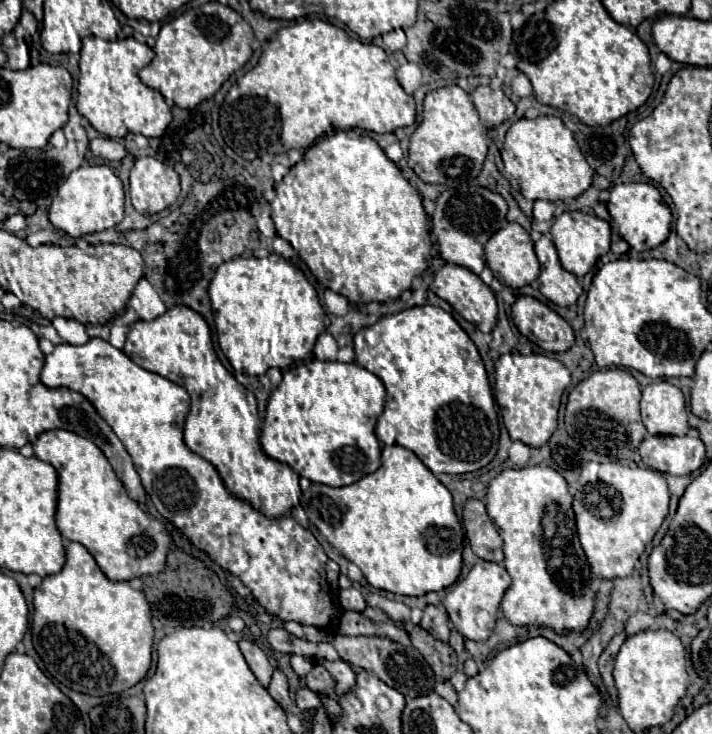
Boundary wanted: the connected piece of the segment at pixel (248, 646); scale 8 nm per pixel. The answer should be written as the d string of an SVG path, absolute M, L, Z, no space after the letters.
M240 640L238 644L240 644L240 650L242 650L242 654L244 654L244 658L246 658L250 670L254 672L256 680L260 682L260 686L268 688L274 668L270 666L266 654L264 654L264 652L254 644L254 642L250 642L250 640Z

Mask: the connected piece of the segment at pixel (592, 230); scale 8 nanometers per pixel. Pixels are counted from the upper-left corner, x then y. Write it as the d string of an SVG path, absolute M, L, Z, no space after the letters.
M564 212L554 220L550 234L556 244L562 268L568 268L568 272L572 272L576 278L582 278L596 264L596 260L610 250L610 224L594 214Z

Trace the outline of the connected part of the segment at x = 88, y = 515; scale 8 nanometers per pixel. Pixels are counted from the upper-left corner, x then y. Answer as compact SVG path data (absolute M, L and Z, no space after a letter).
M50 430L42 432L34 442L34 456L56 468L56 526L60 534L72 542L84 544L108 580L128 582L136 576L158 574L164 570L172 542L170 534L160 520L152 518L128 498L126 488L116 478L112 466L96 444L68 430Z

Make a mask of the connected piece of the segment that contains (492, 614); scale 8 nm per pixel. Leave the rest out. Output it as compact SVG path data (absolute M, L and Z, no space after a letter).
M478 560L466 578L456 582L456 586L454 584L446 589L446 596L444 596L442 604L448 612L454 628L464 638L474 640L474 642L482 642L482 640L488 640L488 636L494 630L500 600L502 600L508 586L510 586L510 576L508 576L504 566L494 564L494 562L486 562L486 560Z

